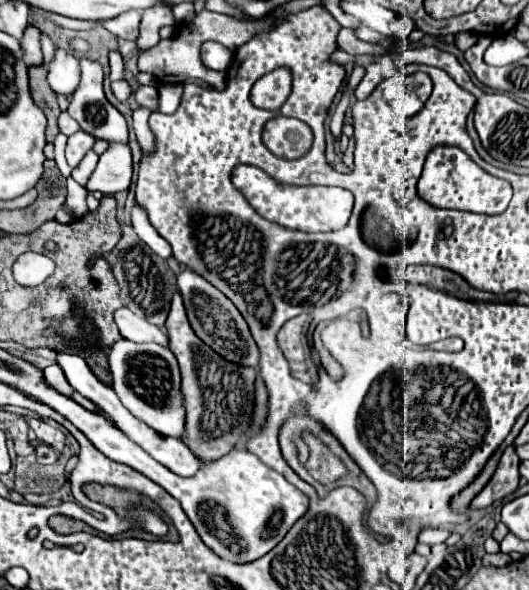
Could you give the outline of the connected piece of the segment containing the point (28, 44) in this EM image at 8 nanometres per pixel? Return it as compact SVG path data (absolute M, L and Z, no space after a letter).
M28 26L22 40L24 64L26 66L40 66L42 64L42 46L40 46L40 30L36 26Z

